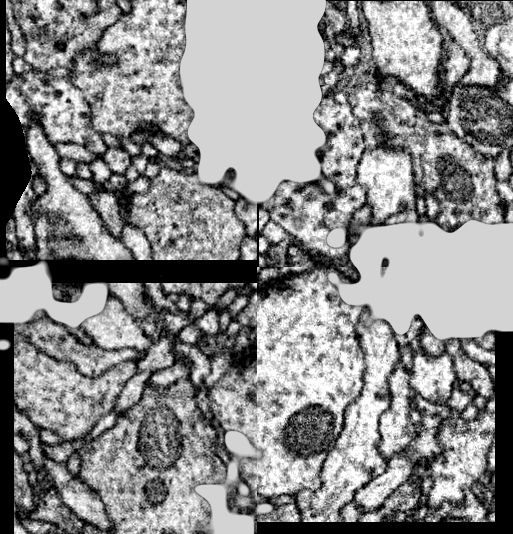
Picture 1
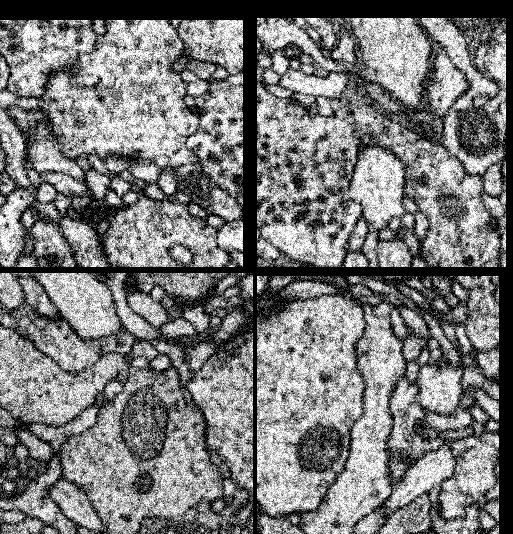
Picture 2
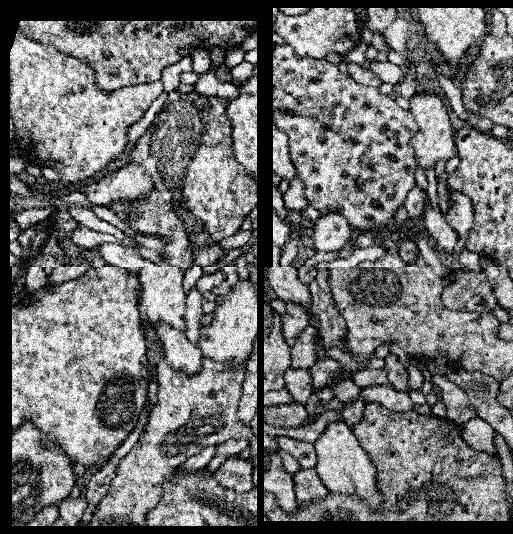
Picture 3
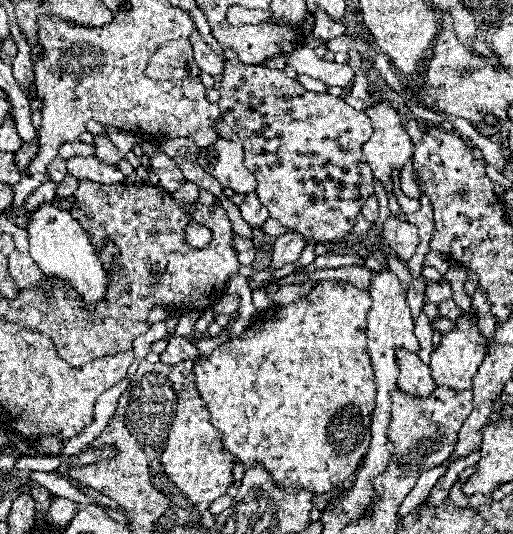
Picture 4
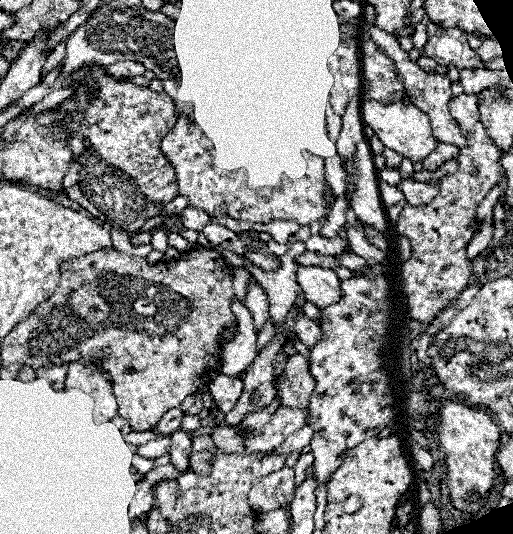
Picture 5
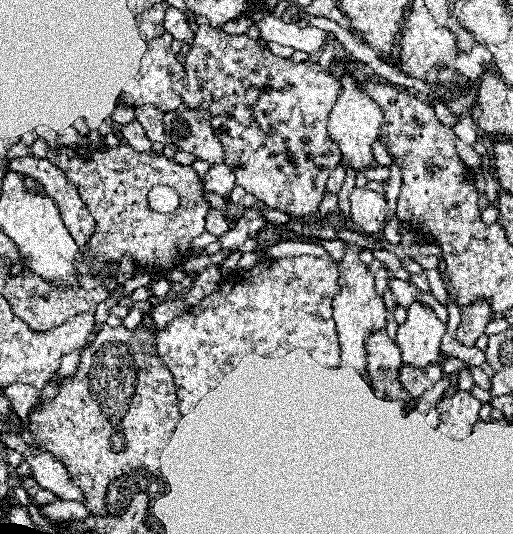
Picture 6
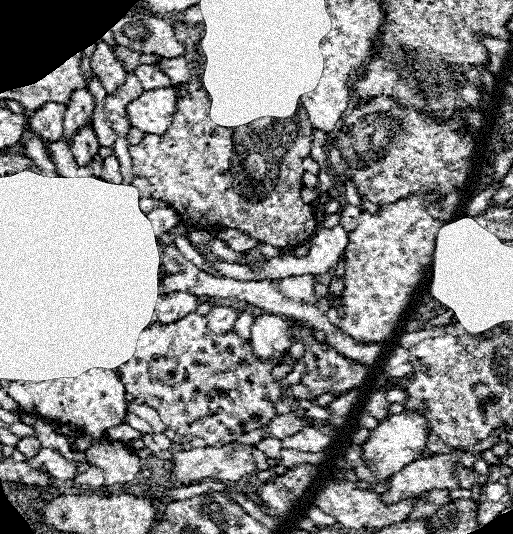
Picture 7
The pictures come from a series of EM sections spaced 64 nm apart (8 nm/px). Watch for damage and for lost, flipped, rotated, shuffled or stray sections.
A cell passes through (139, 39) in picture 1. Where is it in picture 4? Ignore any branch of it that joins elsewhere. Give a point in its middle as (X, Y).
(84, 74)

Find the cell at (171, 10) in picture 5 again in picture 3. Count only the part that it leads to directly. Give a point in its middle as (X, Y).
(43, 519)

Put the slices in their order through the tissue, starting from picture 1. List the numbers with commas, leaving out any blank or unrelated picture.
1, 2, 6, 4, 3, 5, 7

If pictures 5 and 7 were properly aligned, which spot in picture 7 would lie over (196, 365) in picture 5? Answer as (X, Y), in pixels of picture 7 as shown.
(197, 211)

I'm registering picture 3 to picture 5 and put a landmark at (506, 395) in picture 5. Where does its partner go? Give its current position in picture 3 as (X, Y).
(506, 38)

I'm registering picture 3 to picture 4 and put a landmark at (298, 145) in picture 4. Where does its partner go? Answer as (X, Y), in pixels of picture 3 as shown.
(343, 138)

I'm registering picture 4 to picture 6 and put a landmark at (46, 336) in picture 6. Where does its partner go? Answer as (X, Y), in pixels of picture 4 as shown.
(81, 373)

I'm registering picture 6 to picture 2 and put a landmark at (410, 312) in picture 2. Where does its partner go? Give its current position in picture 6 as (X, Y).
(391, 273)

